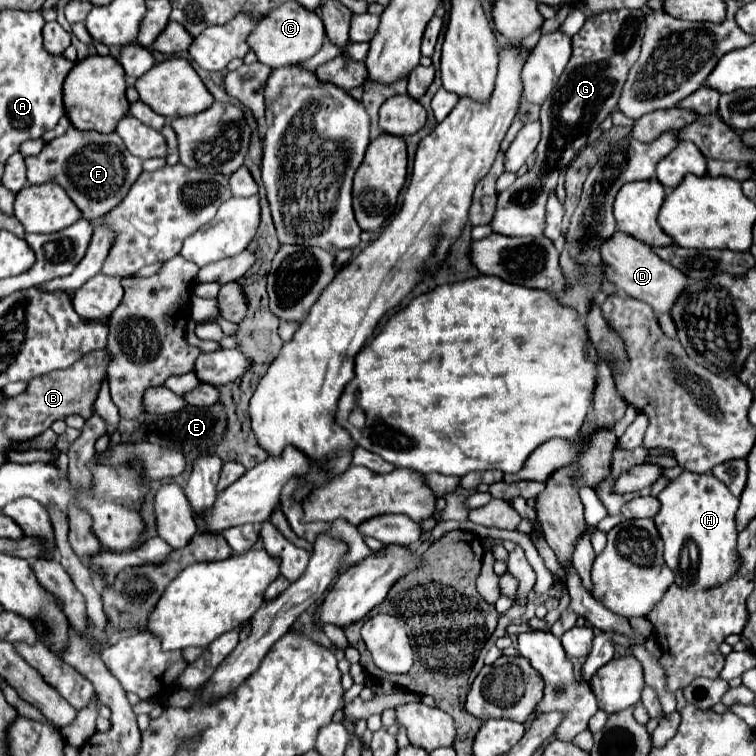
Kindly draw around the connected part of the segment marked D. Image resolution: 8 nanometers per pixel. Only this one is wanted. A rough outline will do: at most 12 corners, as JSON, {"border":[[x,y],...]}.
{"border":[[617,231],[603,245],[619,291],[669,311],[687,289],[683,271]]}

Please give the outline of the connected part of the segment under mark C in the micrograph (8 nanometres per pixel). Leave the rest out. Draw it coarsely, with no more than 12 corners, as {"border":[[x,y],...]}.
{"border":[[295,1],[269,9],[247,43],[261,63],[307,61],[325,27]]}

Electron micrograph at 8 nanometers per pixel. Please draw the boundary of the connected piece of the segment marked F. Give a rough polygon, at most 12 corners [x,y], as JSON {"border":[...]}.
{"border":[[73,125],[25,157],[27,181],[59,183],[89,221],[143,171],[117,133]]}

